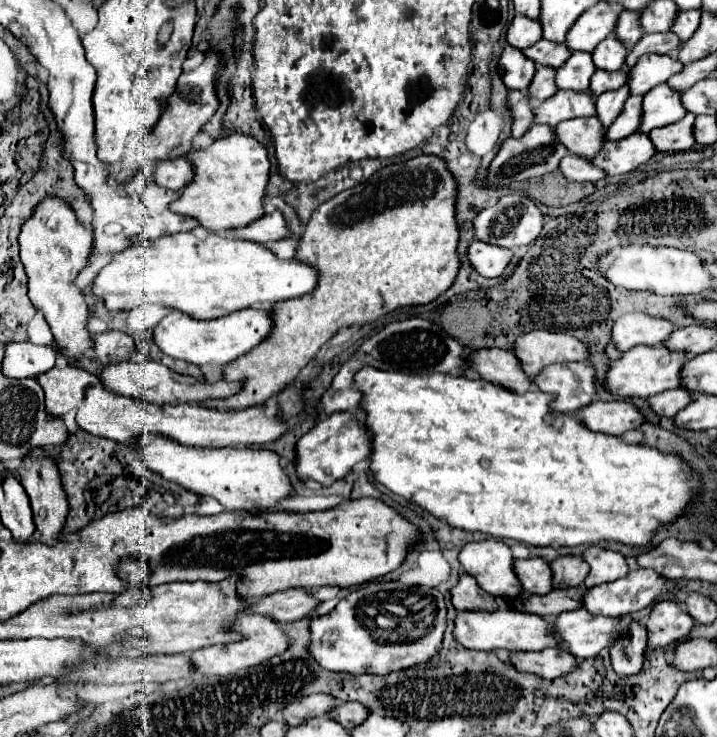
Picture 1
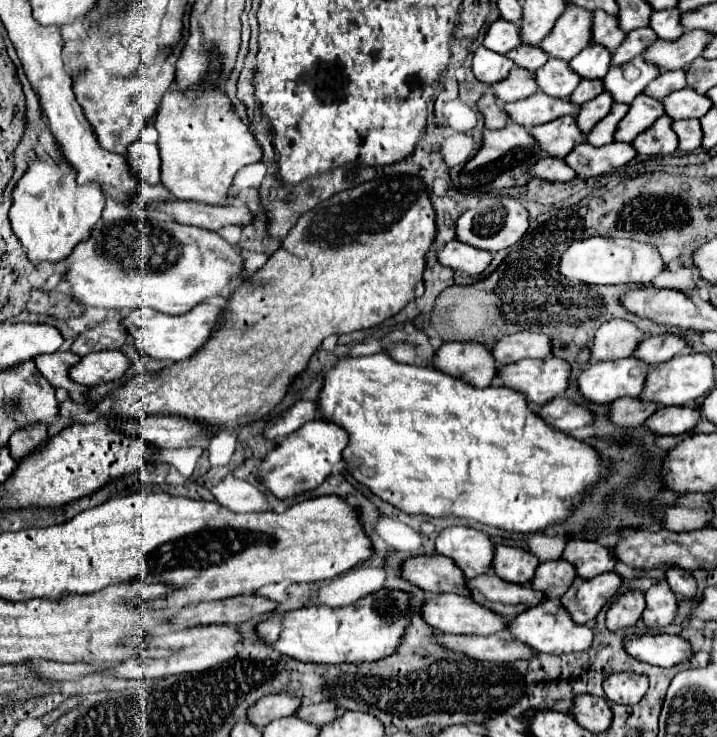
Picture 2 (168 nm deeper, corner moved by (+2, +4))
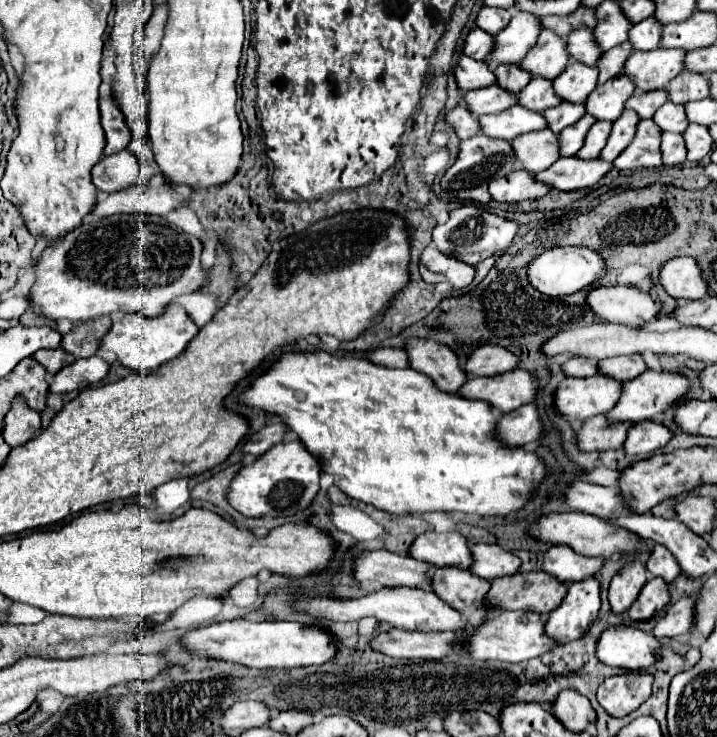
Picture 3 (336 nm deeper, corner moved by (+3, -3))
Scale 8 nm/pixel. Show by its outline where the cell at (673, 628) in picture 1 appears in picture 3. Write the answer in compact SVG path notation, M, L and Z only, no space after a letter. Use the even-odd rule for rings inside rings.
M652 578L644 590L640 592L640 598L634 602L634 606L628 610L630 620L634 622L644 622L654 616L658 616L664 606L670 602L668 594L668 584L662 578Z

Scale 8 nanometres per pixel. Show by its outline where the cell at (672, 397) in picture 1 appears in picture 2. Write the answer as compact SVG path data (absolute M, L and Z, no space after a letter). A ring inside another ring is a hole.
M623 397L609 405L607 417L615 427L627 431L627 429L635 429L635 427L643 425L645 419L655 413L655 409L657 409L655 403L643 403L639 399Z

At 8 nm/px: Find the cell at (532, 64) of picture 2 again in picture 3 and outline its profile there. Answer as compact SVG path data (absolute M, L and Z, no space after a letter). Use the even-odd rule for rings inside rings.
M500 64L500 66L496 66L494 72L498 76L496 84L510 92L520 92L532 80L532 74L524 68L520 68L520 64Z

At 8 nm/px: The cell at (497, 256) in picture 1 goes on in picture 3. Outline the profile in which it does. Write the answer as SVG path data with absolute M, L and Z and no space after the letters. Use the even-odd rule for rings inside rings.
M428 246L420 256L420 274L428 284L450 280L454 288L464 288L474 280L476 268L466 266L466 262L458 262L458 258L450 258L436 246Z

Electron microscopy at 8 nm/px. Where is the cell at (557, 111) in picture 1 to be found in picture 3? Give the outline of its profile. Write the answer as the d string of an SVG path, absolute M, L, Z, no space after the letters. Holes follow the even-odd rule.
M520 104L508 108L500 114L480 116L478 120L480 120L484 134L488 134L492 138L504 138L504 140L514 140L520 134L548 128L548 122L542 112L530 110Z

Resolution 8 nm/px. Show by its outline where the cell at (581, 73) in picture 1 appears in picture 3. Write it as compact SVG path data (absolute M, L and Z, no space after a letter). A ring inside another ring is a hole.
M534 76L532 82L518 94L518 104L528 106L530 110L548 110L552 106L558 106L560 102L562 98L554 92L552 80L540 76Z

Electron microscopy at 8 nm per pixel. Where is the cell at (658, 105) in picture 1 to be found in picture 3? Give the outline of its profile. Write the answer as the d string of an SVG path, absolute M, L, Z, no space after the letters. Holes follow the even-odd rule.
M624 110L624 114L612 126L612 134L610 134L608 144L604 146L600 158L612 162L634 140L638 122L640 122L640 118L638 118L638 114L634 110Z

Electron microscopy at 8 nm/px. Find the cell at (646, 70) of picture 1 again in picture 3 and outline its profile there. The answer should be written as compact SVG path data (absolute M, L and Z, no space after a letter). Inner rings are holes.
M620 74L606 84L596 86L596 90L586 100L586 112L598 120L618 120L624 112L626 100L636 92L634 82L630 76Z

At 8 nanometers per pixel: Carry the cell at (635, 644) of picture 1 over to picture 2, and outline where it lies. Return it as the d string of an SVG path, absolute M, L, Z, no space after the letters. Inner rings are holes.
M629 591L625 595L619 595L611 607L607 609L607 627L611 631L625 629L637 623L641 619L641 613L645 609L645 597L641 591Z

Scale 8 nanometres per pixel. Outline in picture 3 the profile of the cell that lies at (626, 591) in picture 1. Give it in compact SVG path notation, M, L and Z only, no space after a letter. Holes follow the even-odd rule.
M596 578L572 582L564 602L548 616L546 630L548 634L554 634L554 638L560 638L560 644L578 640L596 620L598 608L600 582Z

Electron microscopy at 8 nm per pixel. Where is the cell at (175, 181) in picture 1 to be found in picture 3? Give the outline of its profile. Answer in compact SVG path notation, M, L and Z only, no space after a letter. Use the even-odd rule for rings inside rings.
M134 152L104 156L92 170L92 180L100 192L118 192L130 186L148 184L156 176L156 162L144 162Z

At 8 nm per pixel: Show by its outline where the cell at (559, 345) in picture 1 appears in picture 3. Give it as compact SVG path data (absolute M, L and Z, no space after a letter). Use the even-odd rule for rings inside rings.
M486 344L472 352L464 368L472 376L494 376L494 374L504 374L506 370L514 370L518 364L520 364L520 356L516 356L508 348Z

